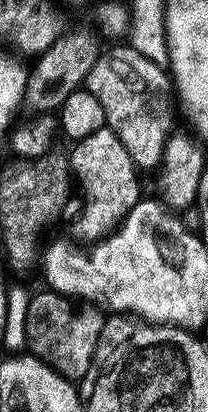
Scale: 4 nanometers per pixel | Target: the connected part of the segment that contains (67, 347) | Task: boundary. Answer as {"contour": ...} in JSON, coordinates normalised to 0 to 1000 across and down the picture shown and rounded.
{"contour":[[[240,704],[188,709],[135,733],[130,760],[111,767],[125,852],[284,903],[313,920],[380,927],[457,874],[457,852],[471,850],[476,823],[495,816],[490,765],[500,760],[452,735],[365,733],[346,721]]]}

